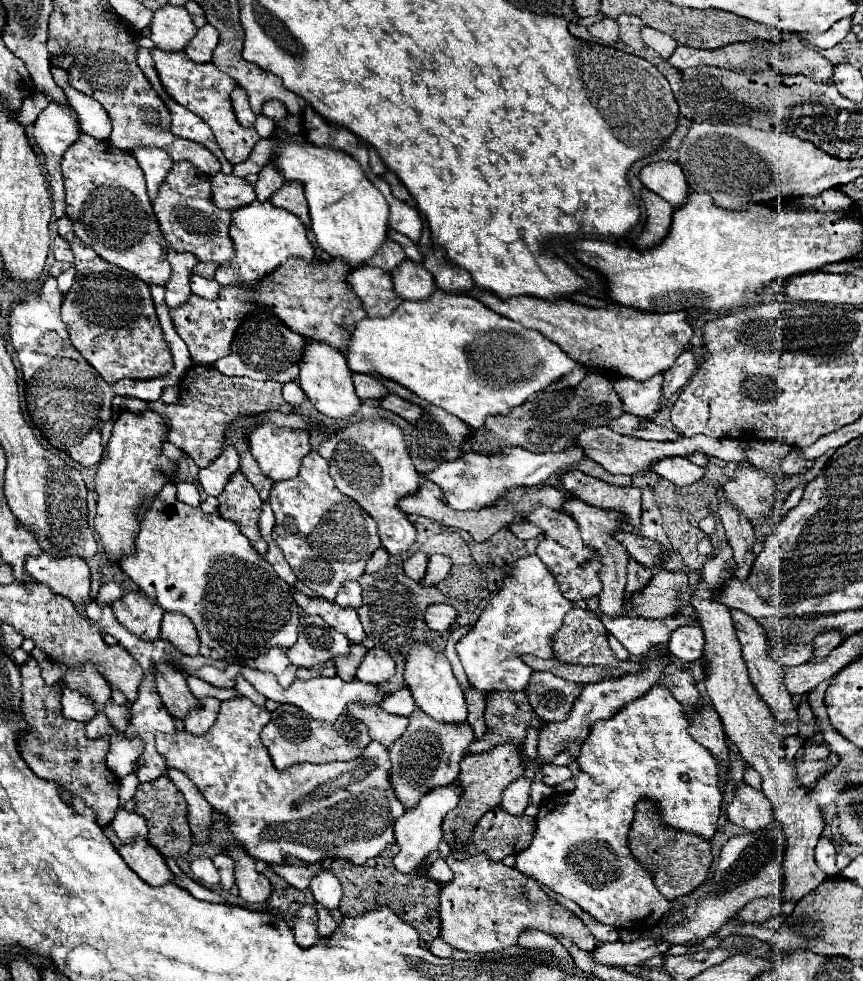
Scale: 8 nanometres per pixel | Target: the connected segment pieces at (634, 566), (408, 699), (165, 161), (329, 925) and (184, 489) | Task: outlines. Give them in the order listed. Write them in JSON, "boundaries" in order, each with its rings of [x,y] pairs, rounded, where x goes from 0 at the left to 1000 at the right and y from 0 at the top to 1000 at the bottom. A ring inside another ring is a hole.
{"boundaries":[[[[733,569],[729,571],[727,575],[727,608],[731,608],[733,603],[743,603],[743,599],[747,599],[747,595],[757,589],[757,581],[752,579],[745,579],[743,575],[738,575]]],[[[465,701],[465,703],[455,705],[455,707],[451,707],[441,716],[441,722],[446,726],[451,726],[451,728],[458,728],[458,730],[476,730],[483,720],[481,720],[481,714],[479,714],[474,701]]],[[[156,151],[154,159],[159,161],[163,173],[168,175],[173,202],[180,204],[187,183],[191,183],[191,179],[198,173],[199,163],[191,153],[184,153],[184,151]]],[[[367,924],[367,932],[370,932],[370,952],[377,956],[381,956],[397,940],[395,930],[379,930],[372,924]]],[[[207,491],[205,493],[205,510],[210,512],[217,512],[221,516],[231,516],[231,502],[228,502],[228,495],[226,493],[212,493]]]]}

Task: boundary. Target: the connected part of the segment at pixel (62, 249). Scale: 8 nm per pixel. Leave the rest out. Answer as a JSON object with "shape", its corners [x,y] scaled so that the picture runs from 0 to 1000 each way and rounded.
{"shape":[[[66,241],[66,243],[61,245],[61,259],[64,259],[66,265],[80,267],[80,269],[85,267],[85,257],[82,257],[82,253],[80,253],[80,247],[73,245],[71,241]]]}

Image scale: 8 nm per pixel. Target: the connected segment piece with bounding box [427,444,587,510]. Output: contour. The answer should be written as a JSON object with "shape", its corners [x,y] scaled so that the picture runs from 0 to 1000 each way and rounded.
{"shape":[[[669,453],[652,461],[613,461],[608,457],[587,457],[581,463],[557,463],[541,461],[525,471],[516,471],[495,483],[495,489],[511,495],[516,512],[530,520],[560,520],[585,508],[592,497],[599,495],[625,495],[634,491],[641,483],[657,479],[664,473],[678,469],[678,459]]]}

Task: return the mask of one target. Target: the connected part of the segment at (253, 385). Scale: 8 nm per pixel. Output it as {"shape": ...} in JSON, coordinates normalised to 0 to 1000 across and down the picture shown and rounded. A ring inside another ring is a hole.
{"shape":[[[221,373],[217,377],[217,381],[210,385],[207,391],[207,410],[205,412],[196,412],[194,414],[194,426],[196,426],[196,451],[203,453],[205,457],[210,457],[212,461],[217,461],[224,471],[231,477],[242,475],[254,463],[258,453],[272,453],[279,465],[279,481],[284,483],[284,487],[293,493],[293,497],[302,504],[307,502],[307,506],[302,506],[302,510],[312,510],[312,502],[316,491],[302,483],[295,467],[291,465],[286,453],[284,453],[284,440],[270,440],[265,436],[265,432],[277,426],[277,424],[289,424],[289,422],[300,422],[300,420],[312,420],[312,418],[321,418],[321,420],[330,420],[337,422],[342,416],[328,408],[326,404],[326,391],[316,389],[316,387],[291,387],[286,383],[272,383],[272,385],[263,385],[256,379],[251,379],[251,375],[247,373]]]}

